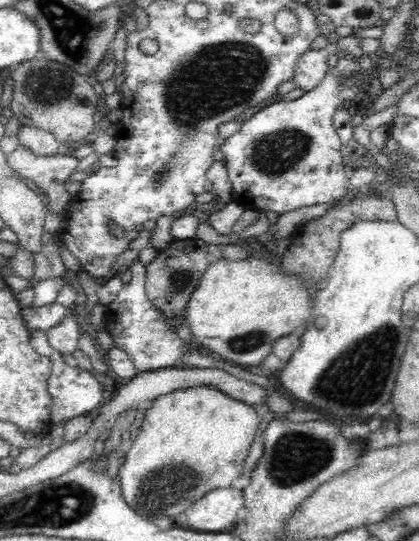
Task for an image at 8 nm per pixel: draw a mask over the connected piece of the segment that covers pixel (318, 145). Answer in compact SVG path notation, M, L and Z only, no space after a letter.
M342 37L337 47L340 61L337 67L329 68L321 84L313 91L304 93L293 101L278 101L266 105L241 123L239 131L223 140L220 149L223 152L222 162L226 166L227 177L231 184L232 203L239 205L243 210L273 211L277 214L295 211L302 207L311 207L322 203L343 201L347 198L348 179L344 159L347 156L341 143L339 133L334 127L334 115L337 104L346 99L353 99L359 88L345 88L339 79L343 75L359 73L360 68L353 62L353 56L363 56L357 42L359 38Z

